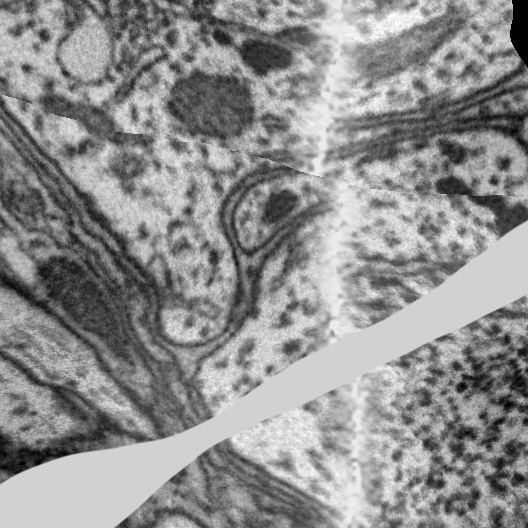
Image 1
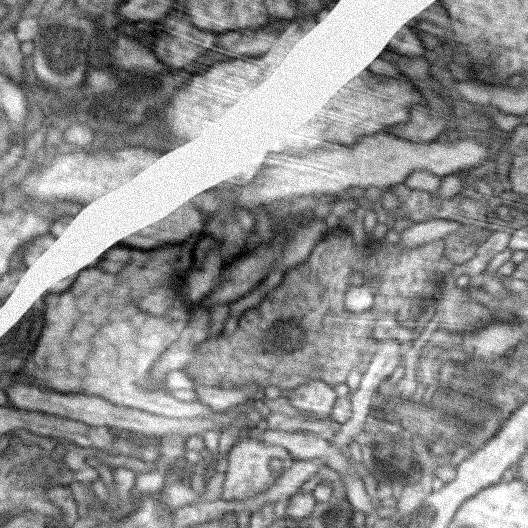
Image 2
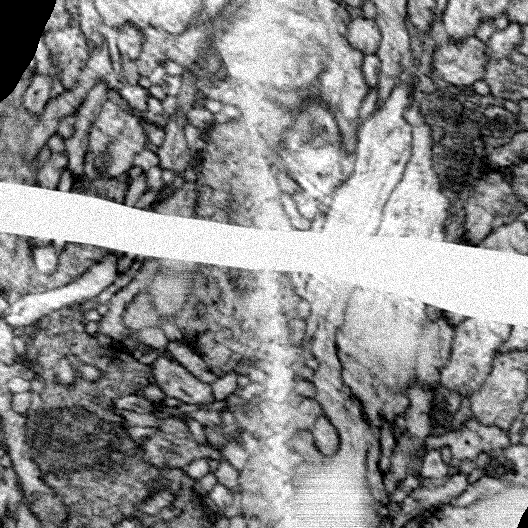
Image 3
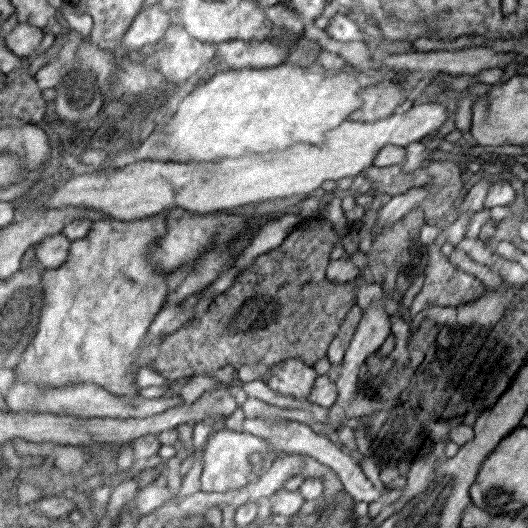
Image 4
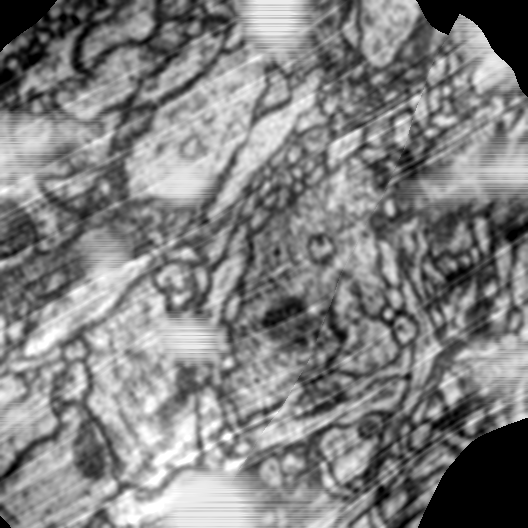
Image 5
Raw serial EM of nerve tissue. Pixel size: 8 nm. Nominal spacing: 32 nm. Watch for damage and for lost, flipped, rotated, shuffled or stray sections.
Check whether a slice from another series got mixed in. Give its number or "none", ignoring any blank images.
1

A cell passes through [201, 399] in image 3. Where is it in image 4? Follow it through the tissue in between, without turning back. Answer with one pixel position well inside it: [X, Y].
[373, 328]

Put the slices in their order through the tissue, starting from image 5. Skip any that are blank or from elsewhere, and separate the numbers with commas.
5, 2, 4, 3

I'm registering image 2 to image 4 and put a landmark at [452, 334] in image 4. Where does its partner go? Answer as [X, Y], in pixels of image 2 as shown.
[455, 362]

